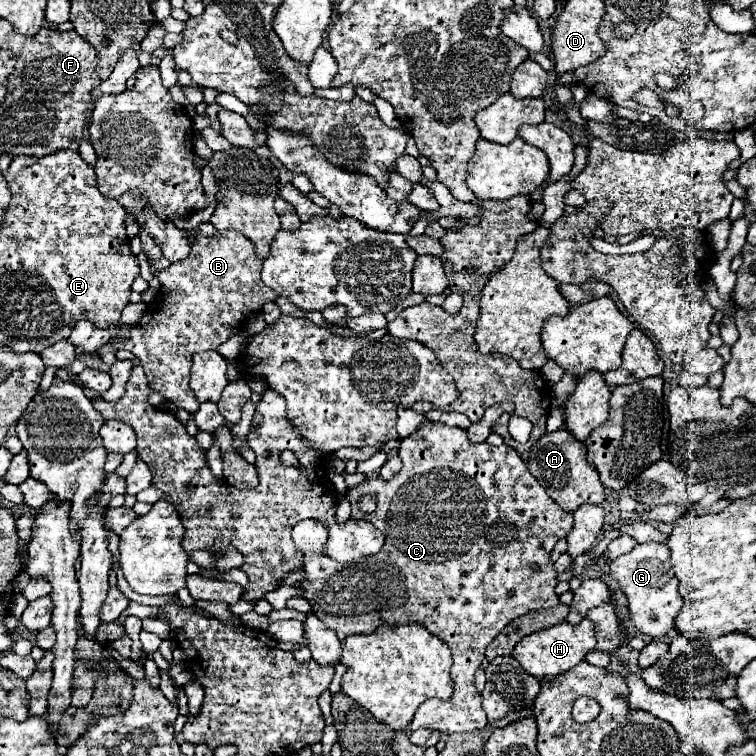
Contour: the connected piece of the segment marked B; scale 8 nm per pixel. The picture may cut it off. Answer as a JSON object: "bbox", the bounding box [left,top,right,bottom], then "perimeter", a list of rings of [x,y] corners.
{"bbox":[114,232,278,412],"perimeter":[[[188,232],[188,236],[194,238],[190,256],[182,262],[172,264],[166,270],[155,270],[151,268],[152,274],[160,280],[160,296],[150,302],[140,322],[122,338],[116,338],[114,346],[116,350],[130,350],[142,364],[150,388],[164,394],[166,400],[174,402],[178,408],[184,408],[188,412],[196,412],[200,402],[196,400],[192,388],[190,388],[190,368],[192,368],[192,354],[198,350],[216,350],[222,342],[226,342],[232,334],[236,334],[246,322],[246,316],[252,312],[262,310],[264,302],[274,300],[278,294],[272,292],[268,286],[260,280],[262,262],[252,252],[252,242],[242,236],[240,232],[224,232],[214,236],[202,236],[198,232]]]}

